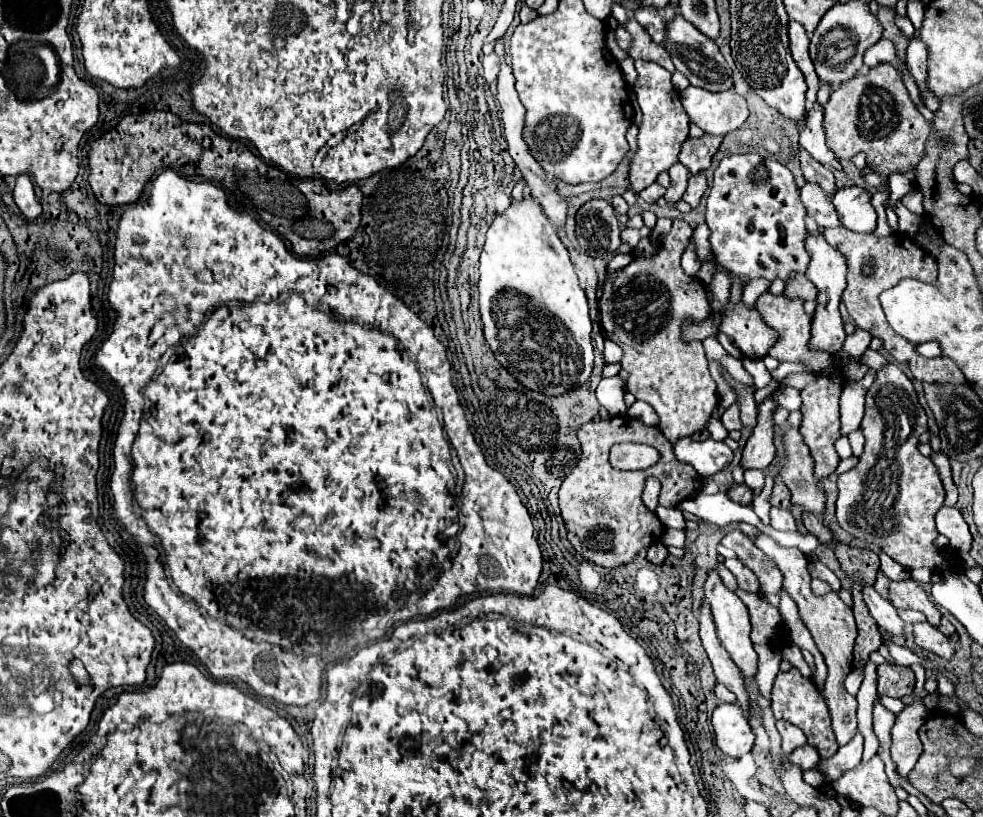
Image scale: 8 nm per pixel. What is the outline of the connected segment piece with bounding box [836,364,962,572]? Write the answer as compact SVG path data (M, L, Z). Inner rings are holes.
M886 364L876 372L874 384L866 392L866 410L862 418L862 432L866 436L864 452L860 462L850 470L838 476L838 500L836 500L836 518L838 524L850 532L854 538L862 538L868 544L884 550L890 558L894 558L900 566L914 568L931 568L933 572L946 572L952 568L958 570L960 558L958 554L941 551L935 544L938 530L934 524L934 514L944 504L944 486L934 462L918 452L918 438L928 430L926 414L918 404L916 390L910 378L896 366Z

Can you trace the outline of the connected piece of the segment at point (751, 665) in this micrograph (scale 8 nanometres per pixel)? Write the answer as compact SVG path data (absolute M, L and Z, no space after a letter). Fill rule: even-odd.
M712 568L708 572L708 578L704 582L704 594L706 594L706 598L710 602L710 608L712 608L712 616L714 616L714 624L716 624L716 634L718 634L722 646L730 652L732 660L736 662L736 666L742 670L742 674L746 674L746 682L750 682L750 692L754 694L754 704L758 704L760 702L760 694L758 694L758 688L754 684L758 656L756 656L756 652L752 648L752 642L750 642L750 630L752 630L752 626L750 626L748 608L744 606L744 602L732 590L728 590L722 584L716 568Z

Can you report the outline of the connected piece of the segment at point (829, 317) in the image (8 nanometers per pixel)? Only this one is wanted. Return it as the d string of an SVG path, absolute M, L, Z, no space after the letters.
M810 234L806 240L806 248L810 250L810 266L806 270L806 276L816 284L818 288L818 308L812 316L812 338L810 338L810 350L822 350L828 354L834 354L842 348L842 342L846 338L844 332L844 322L840 318L840 300L842 300L842 292L846 288L846 260L836 254L836 250L832 246L826 246L826 240L820 234Z

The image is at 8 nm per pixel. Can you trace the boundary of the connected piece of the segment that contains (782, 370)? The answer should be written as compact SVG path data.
M783 362L776 370L770 372L773 379L780 381L791 373L802 373L807 371L807 366L801 362Z

